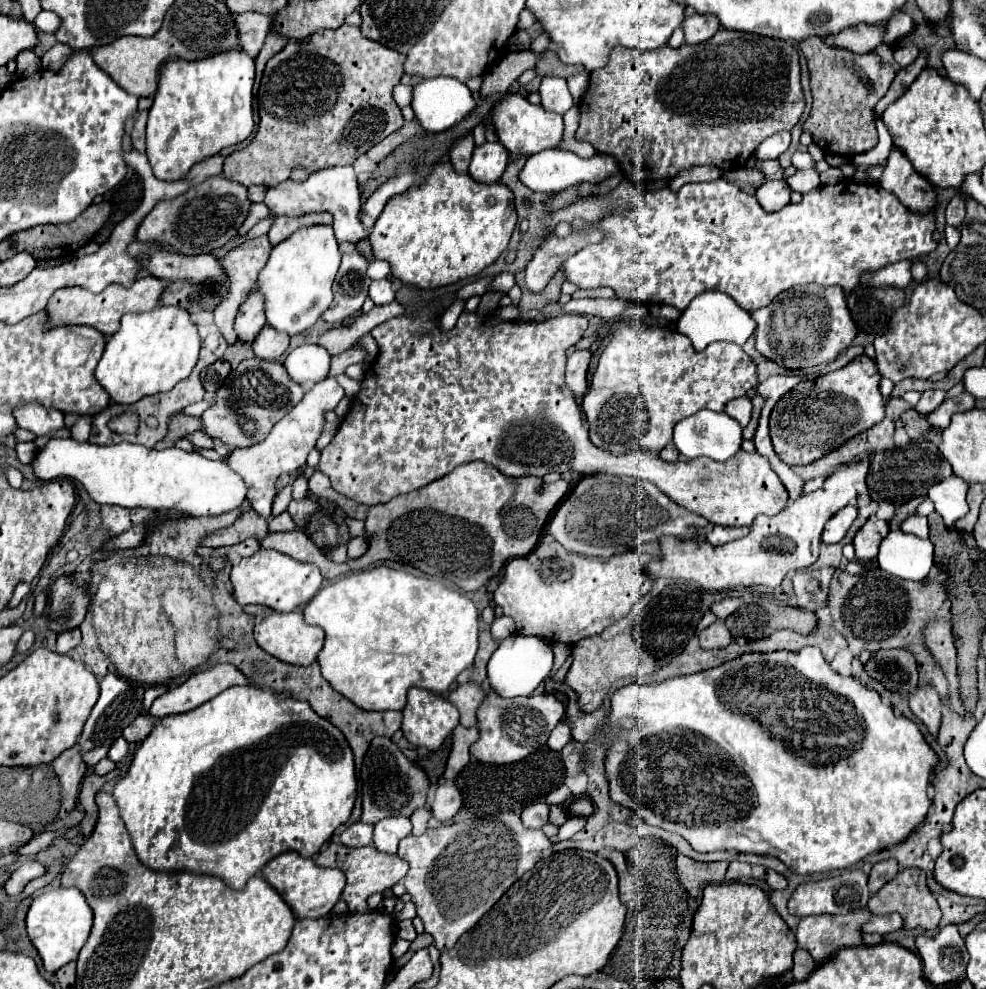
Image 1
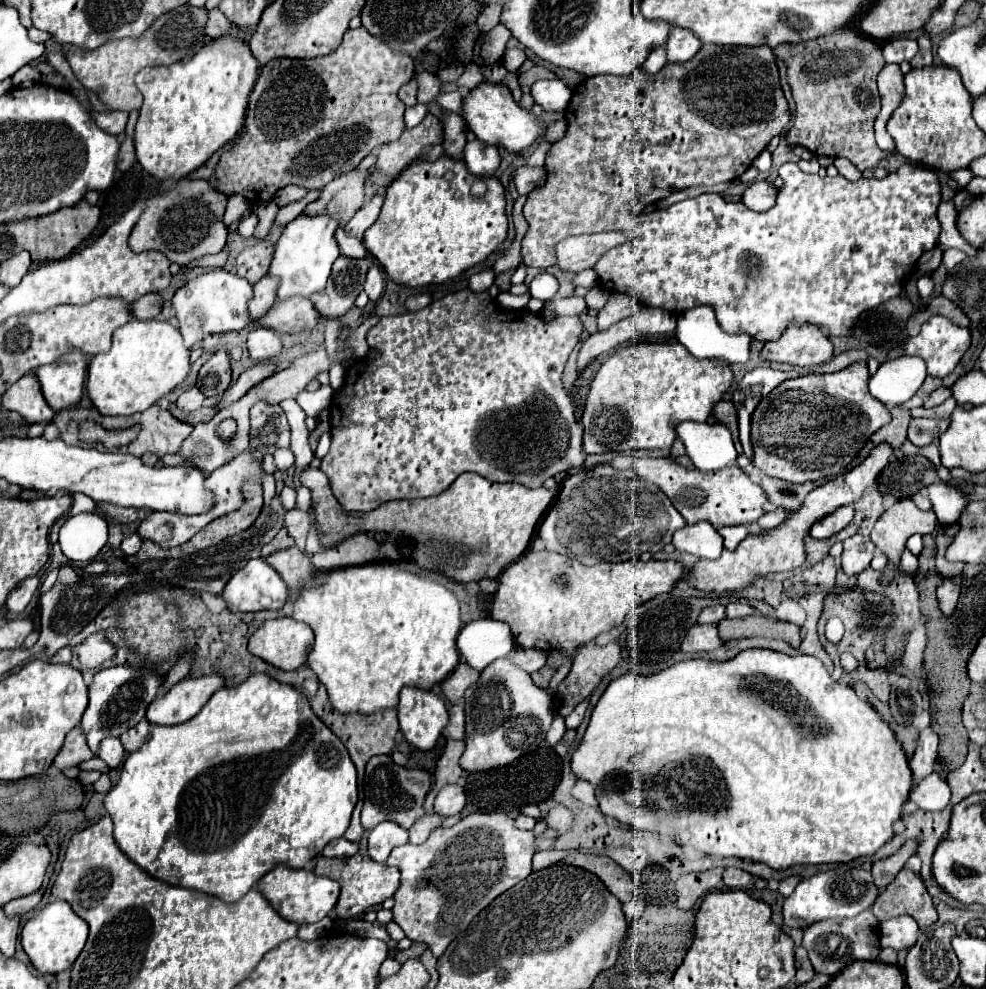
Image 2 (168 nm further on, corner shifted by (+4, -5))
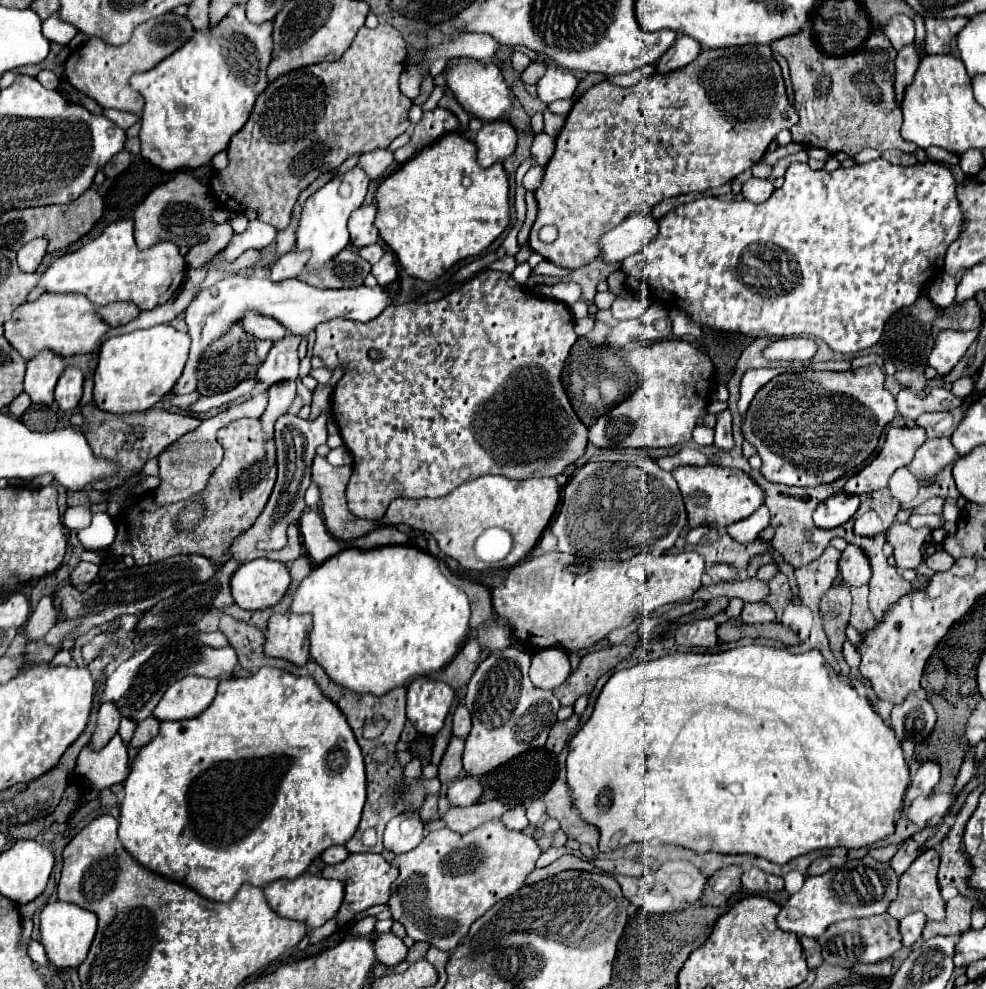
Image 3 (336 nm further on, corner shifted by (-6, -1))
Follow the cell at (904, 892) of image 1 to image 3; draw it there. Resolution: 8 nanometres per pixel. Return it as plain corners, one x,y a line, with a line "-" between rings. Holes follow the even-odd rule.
925,850
899,878
897,900
889,906
889,914
897,920
911,912
923,912
929,920
945,918
945,902
937,884
939,850

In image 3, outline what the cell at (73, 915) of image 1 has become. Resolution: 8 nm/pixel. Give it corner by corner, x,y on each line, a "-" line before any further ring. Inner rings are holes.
49,902
39,914
39,930
41,930
41,944
45,946
47,958
57,968
77,968
89,952
97,930
97,916
81,906
67,904
67,902

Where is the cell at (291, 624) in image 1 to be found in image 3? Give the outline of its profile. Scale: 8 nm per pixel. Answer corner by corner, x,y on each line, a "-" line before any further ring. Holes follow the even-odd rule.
273,614
267,624
265,654
303,666
309,660
309,650
305,646
309,632
311,614

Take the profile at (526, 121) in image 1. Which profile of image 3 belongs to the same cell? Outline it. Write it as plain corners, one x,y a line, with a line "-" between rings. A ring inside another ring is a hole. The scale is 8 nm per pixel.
459,58
459,62
449,62
443,72
447,78
447,86
453,90
457,102
465,110
469,110
473,116
485,122
493,122
493,120
501,120
511,108
511,90
503,80
501,70
493,62
481,62
475,58

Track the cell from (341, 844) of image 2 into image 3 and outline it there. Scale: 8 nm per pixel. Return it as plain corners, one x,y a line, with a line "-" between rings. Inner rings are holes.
331,846
331,848
327,848
327,850
321,854
321,860
323,860
325,864
339,864
339,862
343,862
347,856
349,856
349,852
347,852
345,846

